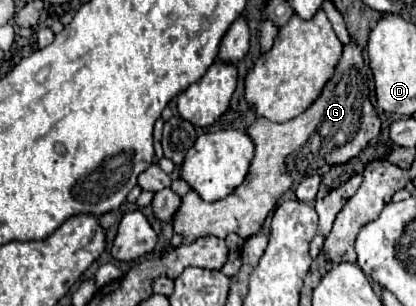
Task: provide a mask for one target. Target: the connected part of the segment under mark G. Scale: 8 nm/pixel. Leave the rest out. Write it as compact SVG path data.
M355 42L343 46L343 56L335 70L335 82L331 80L323 94L303 114L283 124L257 118L247 128L247 134L255 146L255 154L239 188L235 188L227 198L211 204L203 202L193 190L181 198L181 206L173 216L173 230L183 236L183 244L191 244L203 236L225 238L231 232L241 238L255 236L267 214L275 208L275 202L293 184L293 176L287 170L307 170L313 174L323 164L345 164L355 158L371 138L379 136L379 116L369 100L367 66L359 46Z

